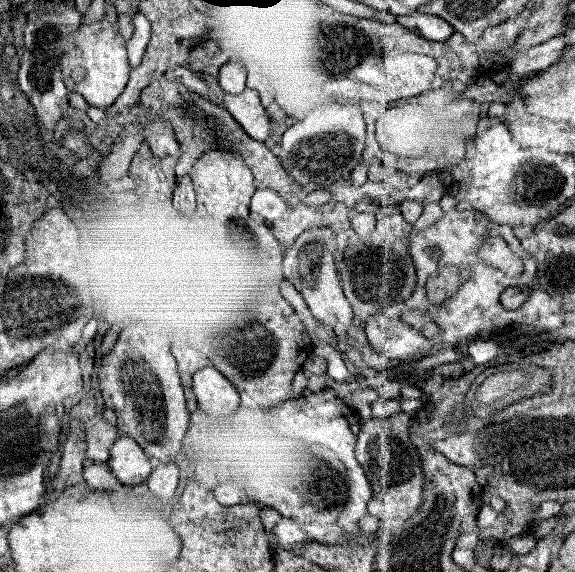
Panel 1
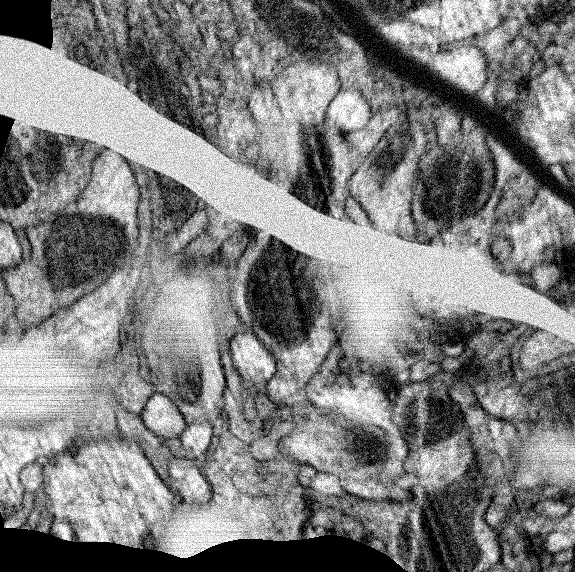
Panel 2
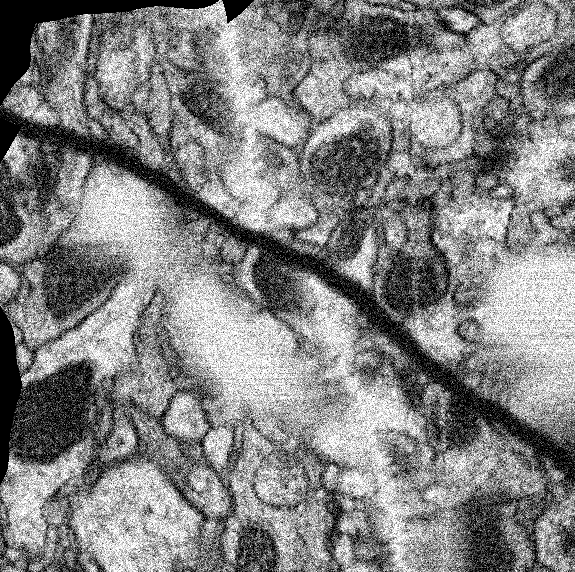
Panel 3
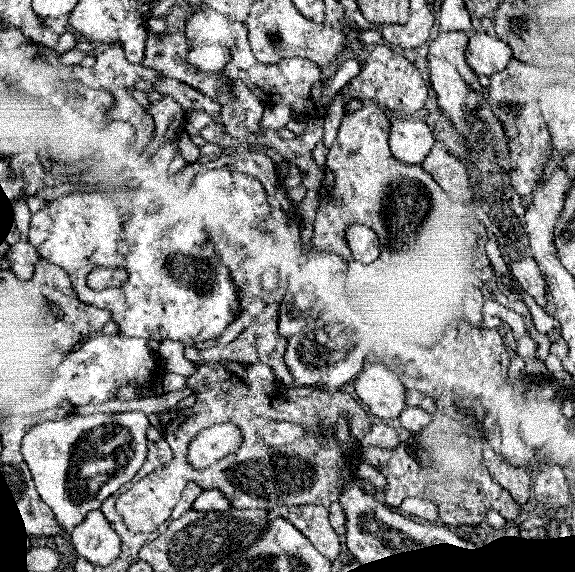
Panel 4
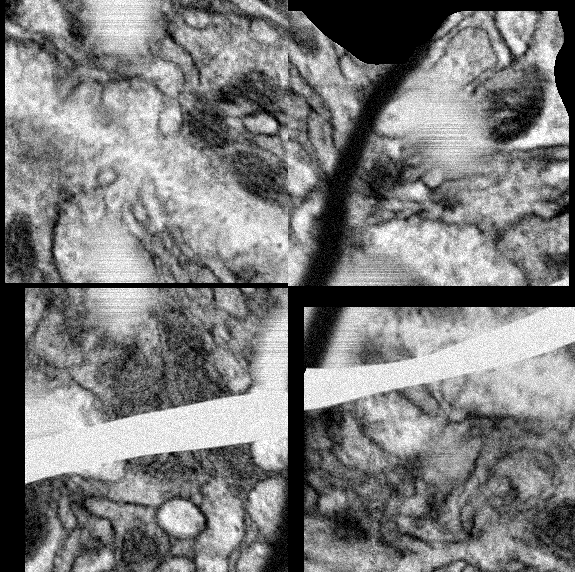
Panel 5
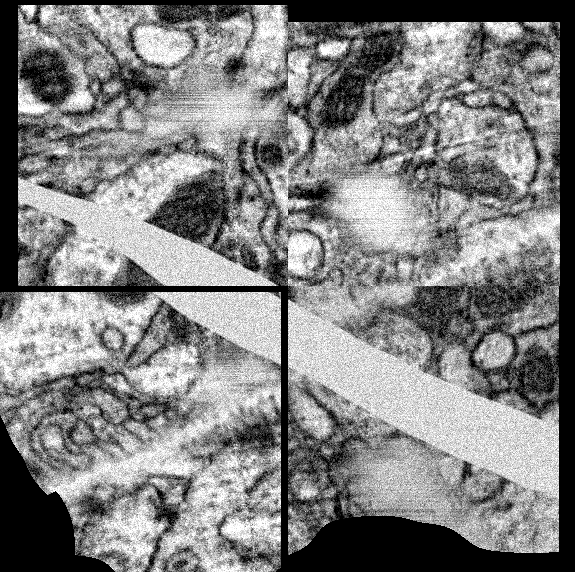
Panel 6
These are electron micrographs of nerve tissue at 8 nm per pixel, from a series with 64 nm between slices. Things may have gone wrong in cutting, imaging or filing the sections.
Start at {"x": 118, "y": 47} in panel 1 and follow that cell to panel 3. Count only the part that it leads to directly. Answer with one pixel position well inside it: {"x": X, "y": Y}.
{"x": 115, "y": 73}

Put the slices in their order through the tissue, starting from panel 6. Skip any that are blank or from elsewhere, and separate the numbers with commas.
6, 5, 4, 3, 2, 1

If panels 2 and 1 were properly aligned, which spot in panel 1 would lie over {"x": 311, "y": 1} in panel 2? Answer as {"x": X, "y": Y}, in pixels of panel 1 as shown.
{"x": 221, "y": 105}

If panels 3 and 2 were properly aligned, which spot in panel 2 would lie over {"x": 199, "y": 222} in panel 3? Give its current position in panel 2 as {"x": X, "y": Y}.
{"x": 205, "y": 212}

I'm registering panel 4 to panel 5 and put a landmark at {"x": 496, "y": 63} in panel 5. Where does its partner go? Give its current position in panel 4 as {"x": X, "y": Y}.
{"x": 116, "y": 499}

